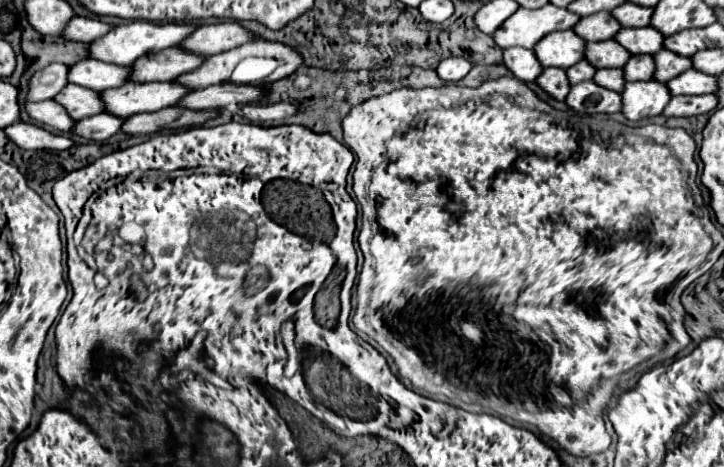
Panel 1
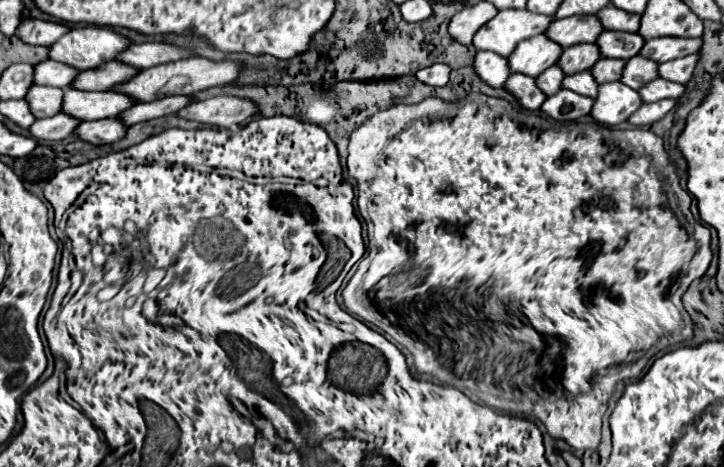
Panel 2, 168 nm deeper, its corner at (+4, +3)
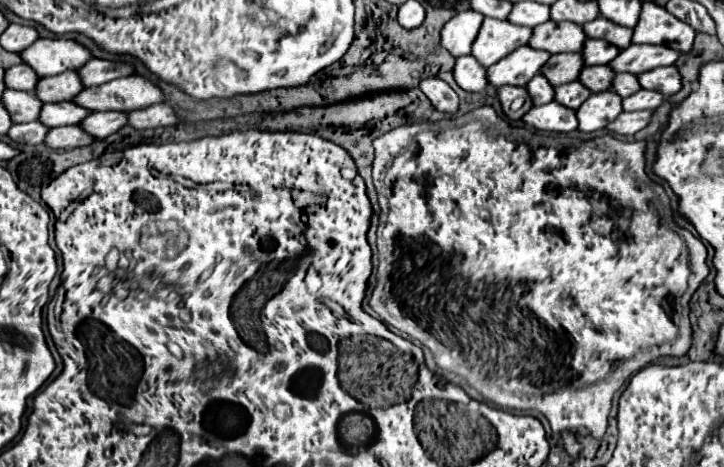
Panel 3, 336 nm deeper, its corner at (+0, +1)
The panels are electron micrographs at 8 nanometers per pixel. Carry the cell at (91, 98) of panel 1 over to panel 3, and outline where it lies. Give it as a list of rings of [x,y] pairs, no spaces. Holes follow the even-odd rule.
[[[12,89],[4,91],[2,103],[8,107],[14,123],[36,121],[40,117],[40,107],[44,107],[40,103],[40,99],[36,99],[36,93],[30,93],[30,91],[12,91]]]

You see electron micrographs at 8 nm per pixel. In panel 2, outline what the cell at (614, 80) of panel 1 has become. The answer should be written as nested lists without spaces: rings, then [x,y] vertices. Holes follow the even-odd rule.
[[[590,71],[564,77],[562,87],[564,87],[564,89],[570,89],[570,91],[574,91],[574,93],[578,93],[578,95],[592,97],[592,99],[594,99],[596,93],[598,93],[598,85],[596,85],[596,81],[592,81],[592,73],[590,73]]]

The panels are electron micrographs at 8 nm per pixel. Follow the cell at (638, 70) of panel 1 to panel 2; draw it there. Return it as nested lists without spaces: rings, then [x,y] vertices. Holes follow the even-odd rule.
[[[600,59],[596,65],[590,69],[592,77],[596,79],[598,85],[608,83],[608,81],[618,81],[620,79],[620,69],[624,69],[624,61],[612,61],[612,59]]]

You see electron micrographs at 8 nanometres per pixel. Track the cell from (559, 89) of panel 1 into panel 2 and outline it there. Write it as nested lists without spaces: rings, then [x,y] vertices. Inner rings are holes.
[[[512,73],[508,77],[508,81],[504,83],[504,89],[510,91],[516,97],[516,101],[524,109],[530,109],[530,111],[540,109],[540,105],[546,99],[544,93],[540,93],[540,89],[536,89],[536,81],[532,77],[524,77],[524,75],[518,75],[518,73]]]

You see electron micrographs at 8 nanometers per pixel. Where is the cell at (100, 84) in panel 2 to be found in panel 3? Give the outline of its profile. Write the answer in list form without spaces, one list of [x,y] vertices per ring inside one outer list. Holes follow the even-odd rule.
[[[66,71],[54,77],[40,79],[36,87],[36,95],[44,103],[58,103],[58,101],[70,101],[84,89],[84,83],[78,75],[78,71]]]

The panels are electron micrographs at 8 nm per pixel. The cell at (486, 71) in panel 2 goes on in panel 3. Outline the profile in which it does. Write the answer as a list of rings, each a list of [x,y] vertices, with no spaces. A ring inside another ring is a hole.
[[[464,55],[456,59],[454,67],[456,83],[466,91],[486,91],[488,83],[488,69],[476,61],[472,55]]]

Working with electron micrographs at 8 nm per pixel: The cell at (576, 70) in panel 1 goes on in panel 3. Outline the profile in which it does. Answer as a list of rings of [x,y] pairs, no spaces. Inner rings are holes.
[[[540,73],[526,85],[526,89],[528,89],[530,97],[534,99],[534,105],[544,105],[554,99],[554,87]]]

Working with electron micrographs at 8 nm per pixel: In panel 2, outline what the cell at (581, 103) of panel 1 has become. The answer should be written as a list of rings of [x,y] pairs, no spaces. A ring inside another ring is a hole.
[[[560,89],[560,93],[548,97],[540,107],[542,113],[556,121],[576,121],[588,115],[590,109],[592,109],[590,97],[580,97],[578,93],[572,93],[568,89]]]

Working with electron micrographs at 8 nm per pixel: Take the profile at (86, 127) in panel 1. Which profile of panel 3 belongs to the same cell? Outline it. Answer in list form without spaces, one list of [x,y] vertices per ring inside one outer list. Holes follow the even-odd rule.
[[[32,121],[32,123],[22,123],[22,125],[14,125],[8,135],[12,141],[16,143],[28,143],[28,145],[40,145],[44,143],[44,135],[48,135],[50,127],[44,127],[44,123],[40,121]]]

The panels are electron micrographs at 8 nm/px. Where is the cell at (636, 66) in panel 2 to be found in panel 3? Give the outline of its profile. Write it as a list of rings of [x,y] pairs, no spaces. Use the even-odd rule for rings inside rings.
[[[618,73],[612,81],[612,89],[622,95],[622,97],[630,97],[636,91],[640,91],[640,83],[638,83],[638,75],[628,75],[628,73]]]

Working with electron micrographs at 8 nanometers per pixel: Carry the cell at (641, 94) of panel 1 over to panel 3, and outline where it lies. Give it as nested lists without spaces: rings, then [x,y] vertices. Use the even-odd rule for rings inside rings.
[[[608,89],[604,93],[594,93],[576,111],[578,121],[580,121],[578,129],[586,131],[586,133],[604,129],[620,113],[622,113],[622,97],[616,95],[616,91]]]

